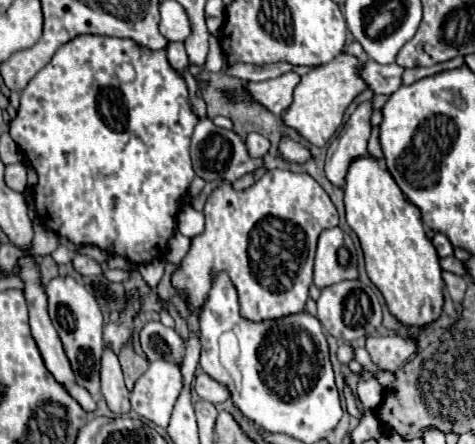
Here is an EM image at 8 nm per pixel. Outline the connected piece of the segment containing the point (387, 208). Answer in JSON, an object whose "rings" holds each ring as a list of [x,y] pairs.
{"rings":[[[353,158],[345,176],[345,218],[357,234],[371,282],[381,290],[389,310],[407,326],[423,326],[439,318],[443,308],[443,278],[435,246],[425,234],[421,212],[399,190],[377,158]]]}

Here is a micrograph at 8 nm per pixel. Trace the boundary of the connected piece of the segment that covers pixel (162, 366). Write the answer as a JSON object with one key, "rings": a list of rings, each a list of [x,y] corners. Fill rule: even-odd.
{"rings":[[[167,360],[151,362],[147,372],[135,382],[131,390],[131,408],[155,426],[167,426],[173,406],[183,390],[183,376],[179,366]]]}

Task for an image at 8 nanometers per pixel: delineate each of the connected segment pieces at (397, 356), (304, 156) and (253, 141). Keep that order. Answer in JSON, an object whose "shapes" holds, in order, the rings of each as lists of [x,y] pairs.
{"shapes":[[[[373,336],[367,338],[367,352],[381,368],[395,372],[417,352],[415,336]]],[[[283,138],[279,148],[281,148],[281,156],[291,160],[291,162],[305,162],[311,158],[311,152],[307,148],[303,148],[301,144],[293,142],[291,138]]],[[[252,132],[246,139],[246,146],[251,158],[264,156],[270,148],[270,142],[262,135]]]]}

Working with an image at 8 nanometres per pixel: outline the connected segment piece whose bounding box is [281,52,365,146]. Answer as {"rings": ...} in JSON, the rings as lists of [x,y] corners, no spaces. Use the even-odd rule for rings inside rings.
{"rings":[[[341,54],[337,60],[323,64],[309,74],[301,76],[297,88],[293,90],[293,102],[283,112],[281,122],[293,130],[297,130],[305,140],[313,146],[325,146],[335,130],[341,126],[345,108],[353,102],[353,98],[365,90],[365,82],[357,76],[359,60],[351,54]]]}

